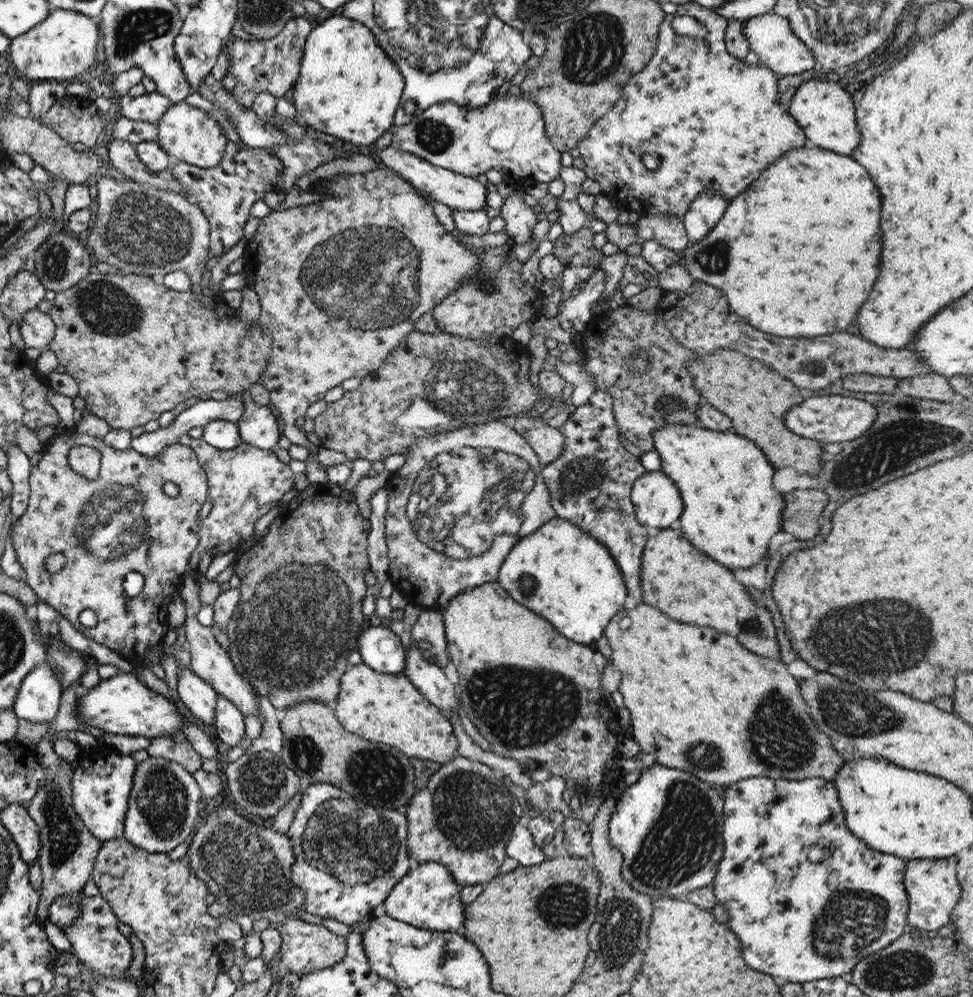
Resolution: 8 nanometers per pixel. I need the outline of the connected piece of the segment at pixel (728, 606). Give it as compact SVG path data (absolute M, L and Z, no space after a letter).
M669 528L652 531L647 538L647 542L645 542L643 546L643 550L641 552L641 568L639 569L641 569L641 574L639 574L639 577L641 577L641 602L659 609L663 614L677 621L683 621L691 625L705 625L709 628L714 628L717 632L734 636L747 650L757 656L779 660L779 646L777 645L777 640L775 640L775 636L777 636L777 628L773 626L773 620L771 619L769 609L765 609L765 605L763 605L760 601L753 601L753 599L751 599L751 595L747 593L747 589L745 589L745 587L743 587L743 585L741 585L741 583L733 577L733 573L731 573L728 568L725 568L722 564L711 560L711 558L705 556L703 552L697 550L695 546L683 538L680 531Z

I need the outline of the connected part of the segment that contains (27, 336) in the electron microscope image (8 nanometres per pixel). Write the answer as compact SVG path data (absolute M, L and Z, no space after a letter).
M37 308L23 312L22 324L19 324L19 333L23 339L24 348L33 350L47 350L49 342L54 338L54 325L47 313Z

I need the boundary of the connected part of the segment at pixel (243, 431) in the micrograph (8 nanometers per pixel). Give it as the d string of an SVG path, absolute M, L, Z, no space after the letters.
M248 390L237 396L243 401L243 414L235 422L240 440L261 450L274 450L279 438L275 416L267 407L253 403Z

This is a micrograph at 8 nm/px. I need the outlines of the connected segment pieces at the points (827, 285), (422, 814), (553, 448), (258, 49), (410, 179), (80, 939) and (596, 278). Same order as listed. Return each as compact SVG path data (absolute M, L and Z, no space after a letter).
M807 146L809 148L797 148L791 152L785 152L773 164L769 164L755 178L755 182L751 182L745 191L728 202L727 209L711 233L707 234L705 238L701 238L699 242L688 243L683 249L684 260L682 262L684 262L685 269L691 278L717 287L723 293L731 312L735 312L739 318L745 320L746 324L761 332L779 337L818 338L845 330L853 322L859 306L867 298L867 292L871 292L871 284L875 282L875 276L879 274L879 250L881 250L879 218L881 216L879 216L879 192L877 192L877 188L869 180L867 172L855 160L851 160L847 156L833 154L833 152L819 147Z
M455 754L453 759L440 766L429 778L427 784L409 798L406 805L407 834L406 849L409 857L418 864L435 861L449 870L455 882L460 885L486 884L496 874L503 858L505 844L509 840L511 828L521 816L521 808L503 781L495 776L495 770L483 763L472 762Z
M527 414L517 417L511 427L529 443L541 464L550 463L563 452L565 435L539 417L529 417Z
M293 15L285 27L271 38L250 39L246 42L235 37L231 42L228 41L226 44L228 67L220 80L223 89L227 89L245 109L251 108L251 103L259 91L267 91L277 98L288 98L293 83L299 77L299 63L305 39L315 21L307 16Z
M391 145L379 149L377 152L379 160L386 167L406 180L418 193L430 197L433 201L445 205L450 210L465 212L486 210L485 198L488 193L488 185L483 185L474 178L436 167L413 154L409 154L409 152L393 148Z
M95 895L83 897L79 901L79 915L61 931L71 945L71 953L75 955L75 958L79 958L79 962L85 962L85 968L95 972L97 976L123 981L121 976L131 964L133 950L127 937L119 933L117 922L116 916L111 912L103 897Z
M596 269L576 290L557 304L557 316L568 320L577 332L583 332L590 322L592 305L604 290L605 275Z

